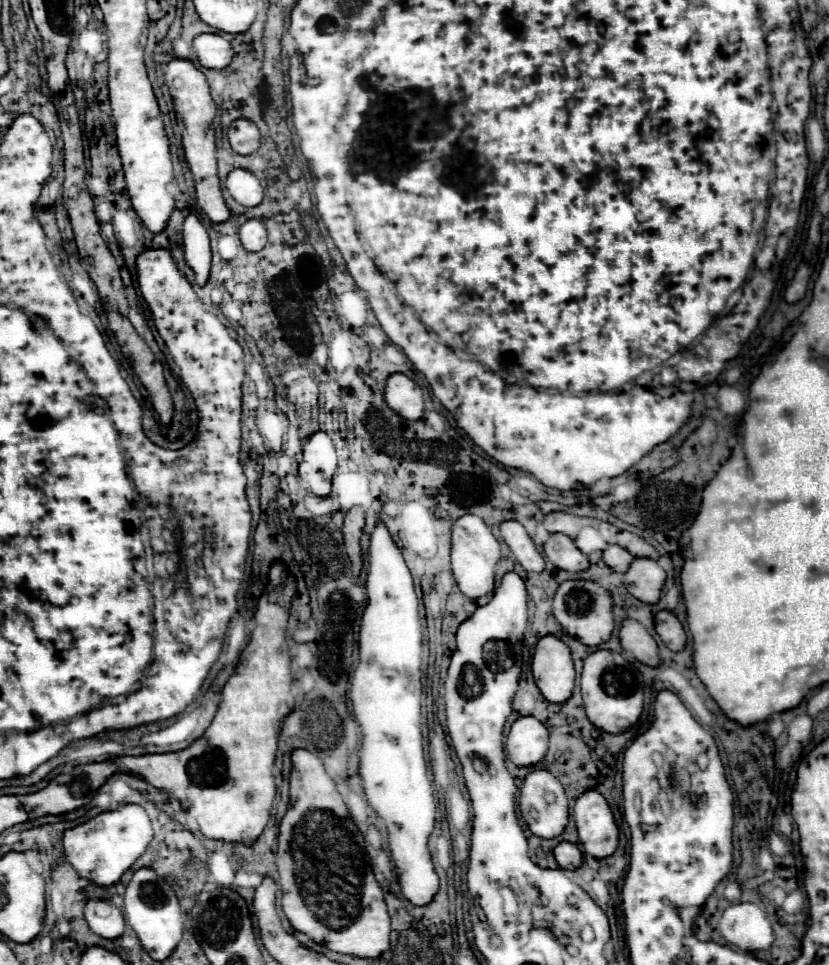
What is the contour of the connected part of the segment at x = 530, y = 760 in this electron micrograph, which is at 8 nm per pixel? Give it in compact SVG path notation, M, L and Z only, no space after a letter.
M534 716L518 718L506 738L506 754L516 766L538 764L548 750L548 730Z

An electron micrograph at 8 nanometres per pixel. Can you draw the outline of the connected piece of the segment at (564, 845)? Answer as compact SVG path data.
M560 842L554 848L554 856L556 856L558 866L564 868L564 870L574 870L574 868L578 868L582 864L582 852L572 842Z

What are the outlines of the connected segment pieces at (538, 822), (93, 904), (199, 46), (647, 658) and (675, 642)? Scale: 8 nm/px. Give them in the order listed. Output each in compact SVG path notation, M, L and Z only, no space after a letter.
M534 770L524 778L520 788L520 812L532 834L540 838L556 838L568 824L568 798L564 786L548 770Z
M88 900L84 918L88 926L102 938L114 940L124 932L124 916L110 900Z
M200 34L194 38L192 46L198 62L206 68L226 68L234 58L230 42L224 40L220 34Z
M624 620L620 628L620 642L622 648L630 650L636 660L646 666L660 666L660 652L656 640L648 634L648 630L636 620Z
M662 610L662 612L656 614L656 632L660 634L662 642L670 650L674 650L674 652L684 650L684 646L686 646L686 632L684 632L680 620L672 612Z

